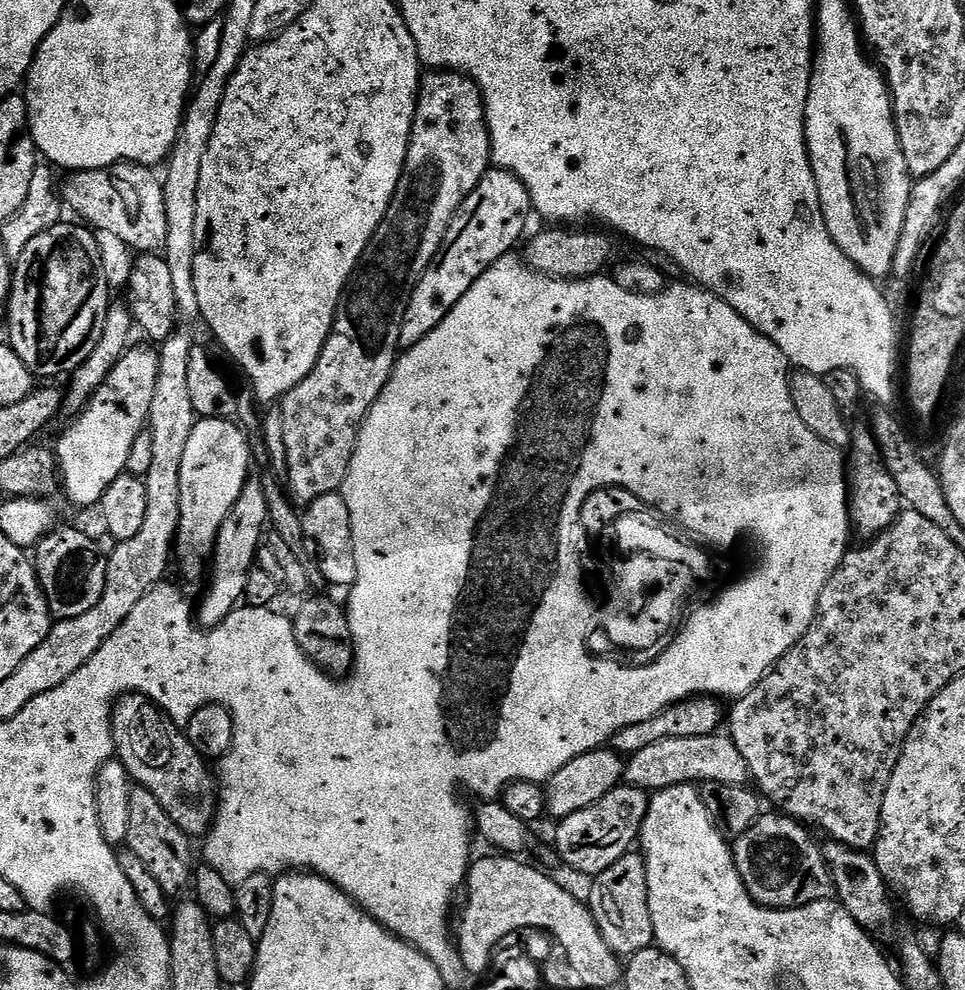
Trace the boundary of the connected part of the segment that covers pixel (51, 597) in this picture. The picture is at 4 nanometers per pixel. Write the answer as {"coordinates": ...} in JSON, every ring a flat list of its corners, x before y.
{"coordinates":[[59,528,40,539,40,543,34,549,34,563,48,609,52,611,56,620,69,620,78,618,78,614,86,614,86,610,94,610,94,606,98,606,106,590,108,562,105,553,100,553,99,546,86,533,79,532,76,528]]}

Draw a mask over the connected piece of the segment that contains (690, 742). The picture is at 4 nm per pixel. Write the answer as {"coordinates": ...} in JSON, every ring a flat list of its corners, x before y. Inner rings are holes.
{"coordinates":[[702,734,702,738,665,738,638,750,638,754,627,757,624,765,623,783,641,788,643,792,655,794,664,788,683,784,703,786,722,782,730,786,747,785,750,780,748,763,742,758,738,746,734,746,727,734]]}

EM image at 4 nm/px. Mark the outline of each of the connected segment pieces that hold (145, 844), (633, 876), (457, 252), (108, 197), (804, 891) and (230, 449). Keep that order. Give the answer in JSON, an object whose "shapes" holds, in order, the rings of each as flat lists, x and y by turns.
{"shapes":[[[139,786,133,787,130,794,130,830,126,834,126,847,142,858,146,870,154,876,166,896,175,898,184,887,194,880,194,863,192,864,192,848,189,837,184,835,174,822,170,822,170,814,162,810,158,798,150,794,150,790]],[[636,850,628,852,618,858,618,862,610,866,610,870,602,870,602,874,598,874,591,884,592,889,586,895,586,903,592,909,592,917,600,927,606,946,610,946,610,950,620,958,627,958,638,954,638,950,653,947,656,935,654,922,650,922,643,855]],[[495,166,478,182,476,189,462,202,460,211,452,219,446,238,438,254,430,262,426,274,418,282,402,322,400,348,414,347,426,334,430,334,462,302,466,290,482,278,487,268,492,268,509,255,508,252,520,239,525,239,528,219,533,219,532,199,526,186,513,174]],[[121,162,108,168,71,173,62,184,63,203,77,212,79,219,95,231,106,231,122,238,129,247,140,254,160,254,166,246,166,198,161,177,156,176,147,164]],[[761,814,754,826,735,837,731,845,738,874,750,898,763,908,805,908,807,904,833,899,836,887,832,871,824,861,821,845,812,841,813,833,791,816,775,815]],[[197,419,194,430,190,434,190,442,186,442,186,454,182,454,182,470,180,471,180,530,176,533,174,552,181,556,180,568,196,580,205,575,206,561,213,555,216,546,216,535,222,522,230,514,234,502,242,494,245,484,250,479,248,463,252,460,252,452,248,449,248,440,242,429,232,420]]]}

